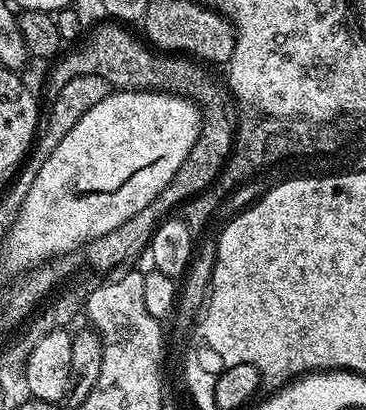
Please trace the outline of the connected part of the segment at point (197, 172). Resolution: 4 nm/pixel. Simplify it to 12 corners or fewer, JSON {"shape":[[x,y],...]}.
{"shape":[[131,42],[149,92],[197,98],[203,127],[169,184],[178,209],[219,177],[237,101],[222,75],[182,54]]}

